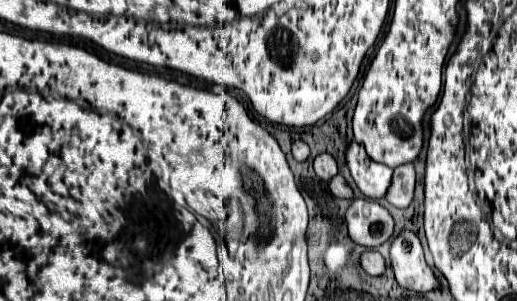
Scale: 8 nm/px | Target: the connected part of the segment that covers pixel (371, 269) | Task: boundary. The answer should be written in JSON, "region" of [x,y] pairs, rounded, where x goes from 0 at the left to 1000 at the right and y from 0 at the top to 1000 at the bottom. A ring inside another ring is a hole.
{"region":[[[708,834],[696,854],[696,880],[712,914],[743,914],[747,900],[747,867],[731,834]]]}

